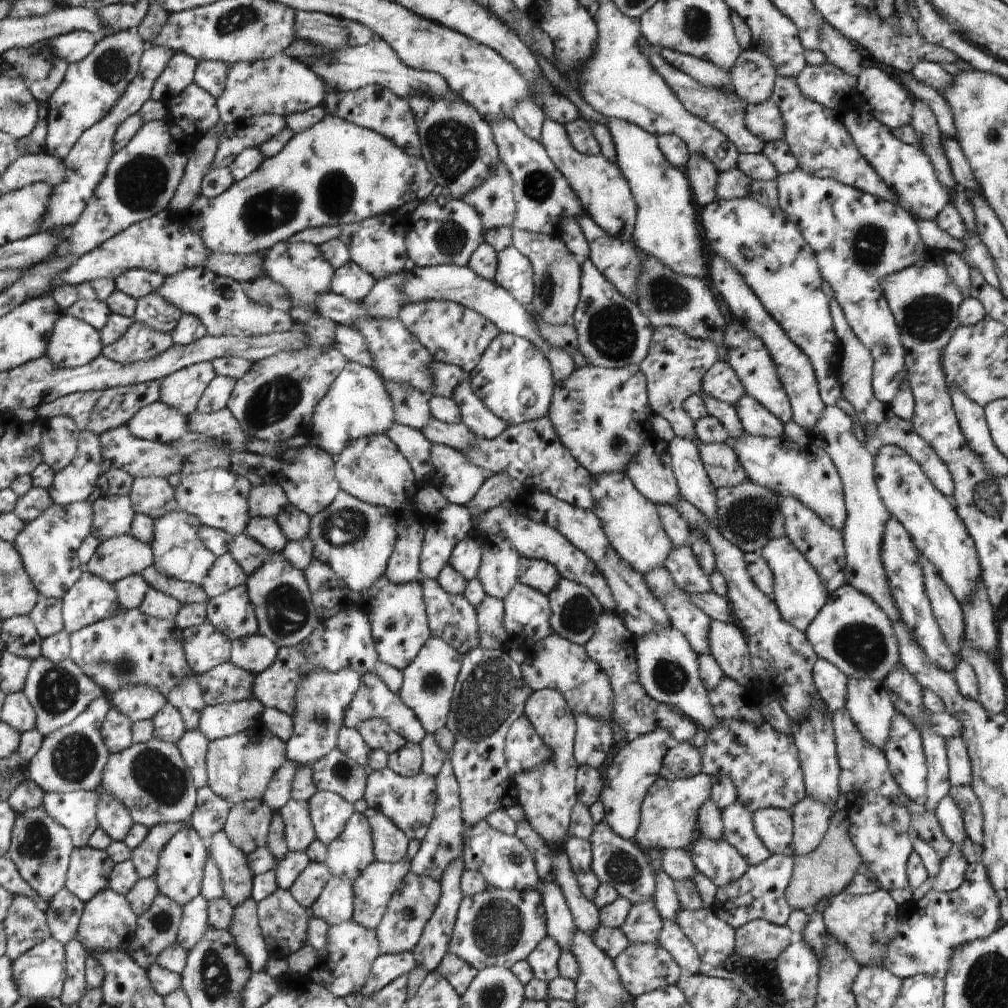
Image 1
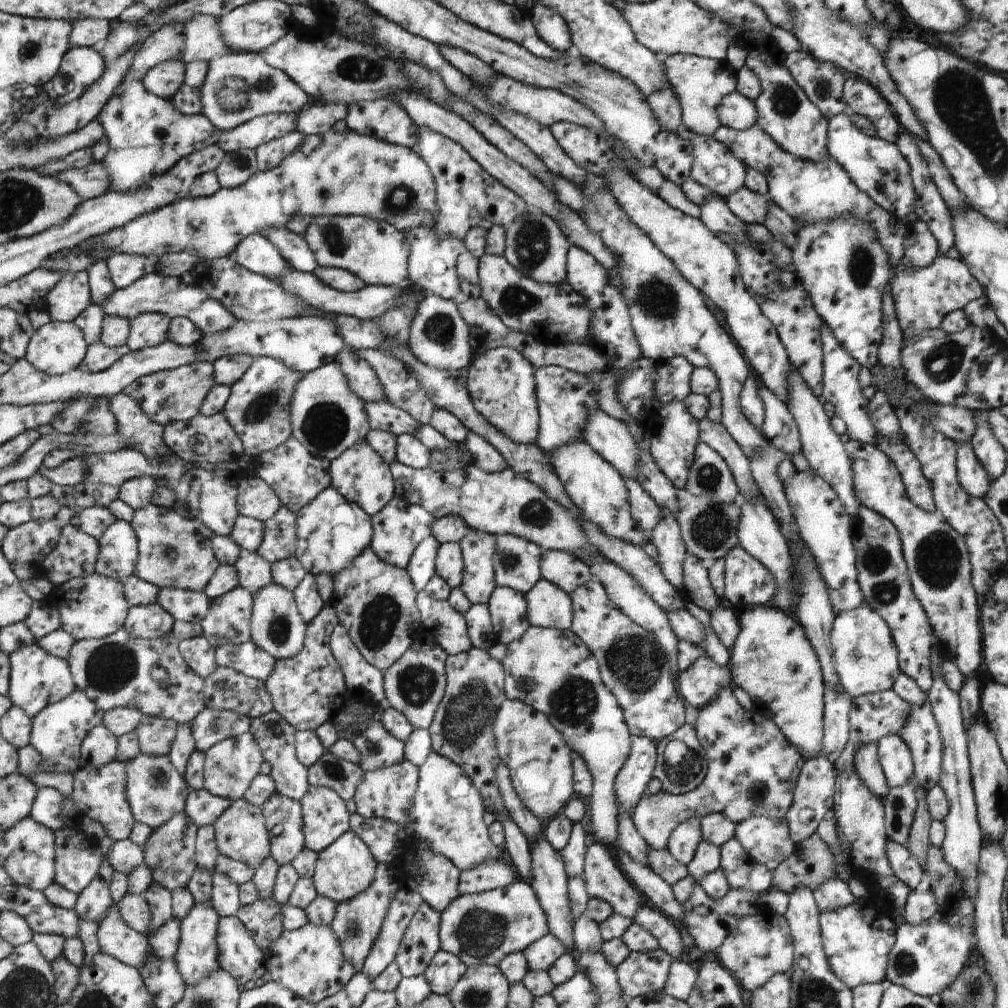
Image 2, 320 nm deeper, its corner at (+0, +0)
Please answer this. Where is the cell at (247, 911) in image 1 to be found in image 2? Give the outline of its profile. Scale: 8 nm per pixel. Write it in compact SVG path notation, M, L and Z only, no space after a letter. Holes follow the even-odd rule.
M221 917L217 942L220 968L231 974L240 985L263 978L267 972L264 951L256 946L238 917Z

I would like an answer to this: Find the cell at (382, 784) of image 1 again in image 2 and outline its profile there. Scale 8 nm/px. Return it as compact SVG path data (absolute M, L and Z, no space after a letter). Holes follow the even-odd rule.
M406 760L398 765L365 772L353 796L356 803L356 813L363 817L382 817L403 826L405 829L418 777L418 767Z

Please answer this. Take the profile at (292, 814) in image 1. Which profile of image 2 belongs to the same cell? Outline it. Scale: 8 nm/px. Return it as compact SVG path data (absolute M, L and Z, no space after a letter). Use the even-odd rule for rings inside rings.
M274 793L261 806L261 810L272 842L270 856L280 867L291 863L305 848L301 804L287 796Z

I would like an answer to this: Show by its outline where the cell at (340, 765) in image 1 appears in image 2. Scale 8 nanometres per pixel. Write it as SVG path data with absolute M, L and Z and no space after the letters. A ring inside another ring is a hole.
M325 751L321 760L308 769L310 786L331 788L345 801L353 798L356 787L365 773L358 763L338 758L330 751Z

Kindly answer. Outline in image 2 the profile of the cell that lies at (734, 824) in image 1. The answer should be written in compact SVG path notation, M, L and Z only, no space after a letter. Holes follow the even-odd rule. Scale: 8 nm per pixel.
M730 838L720 847L720 868L727 876L730 889L746 889L753 893L764 893L772 888L773 871L764 866L744 850L740 840Z

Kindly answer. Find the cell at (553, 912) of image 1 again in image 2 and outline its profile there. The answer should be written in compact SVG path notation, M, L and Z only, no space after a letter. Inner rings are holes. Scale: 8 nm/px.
M492 813L496 815L503 826L503 830L505 831L504 847L508 850L514 866L518 867L518 872L522 876L522 880L529 883L532 870L532 852L529 849L529 839L526 838L526 835L521 831L521 827L509 815Z

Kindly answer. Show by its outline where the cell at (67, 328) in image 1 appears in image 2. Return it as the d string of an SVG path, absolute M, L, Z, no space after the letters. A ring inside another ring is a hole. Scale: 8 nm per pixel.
M50 320L37 328L25 359L49 375L61 375L83 361L88 345L82 331L72 322Z

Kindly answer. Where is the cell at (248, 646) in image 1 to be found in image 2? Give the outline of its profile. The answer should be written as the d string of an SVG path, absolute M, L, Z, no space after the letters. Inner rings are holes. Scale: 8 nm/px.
M251 640L245 643L220 645L215 649L218 667L228 667L262 682L270 676L275 662L265 650L258 648Z

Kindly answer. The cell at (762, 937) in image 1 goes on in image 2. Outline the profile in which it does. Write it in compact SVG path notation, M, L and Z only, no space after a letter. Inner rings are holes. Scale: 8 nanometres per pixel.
M756 912L739 918L736 926L716 950L721 964L732 971L751 995L776 973L786 973L793 968L796 953L793 933L787 918L774 912Z

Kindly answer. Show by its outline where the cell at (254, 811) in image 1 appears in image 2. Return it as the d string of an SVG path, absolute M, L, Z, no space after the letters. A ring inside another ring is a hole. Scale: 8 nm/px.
M244 799L232 801L213 825L219 852L252 866L255 871L272 854L272 842L261 807L255 807Z

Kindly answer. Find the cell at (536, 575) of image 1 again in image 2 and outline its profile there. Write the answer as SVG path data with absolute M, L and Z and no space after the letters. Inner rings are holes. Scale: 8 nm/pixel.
M493 535L496 539L496 554L494 554L495 582L497 587L510 587L511 589L527 594L541 578L541 561L544 551L529 539L516 535Z

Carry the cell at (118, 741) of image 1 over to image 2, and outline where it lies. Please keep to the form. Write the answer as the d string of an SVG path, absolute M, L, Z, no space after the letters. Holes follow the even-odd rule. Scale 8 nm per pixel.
M102 723L95 726L82 741L82 758L87 764L102 766L117 758L117 736Z

